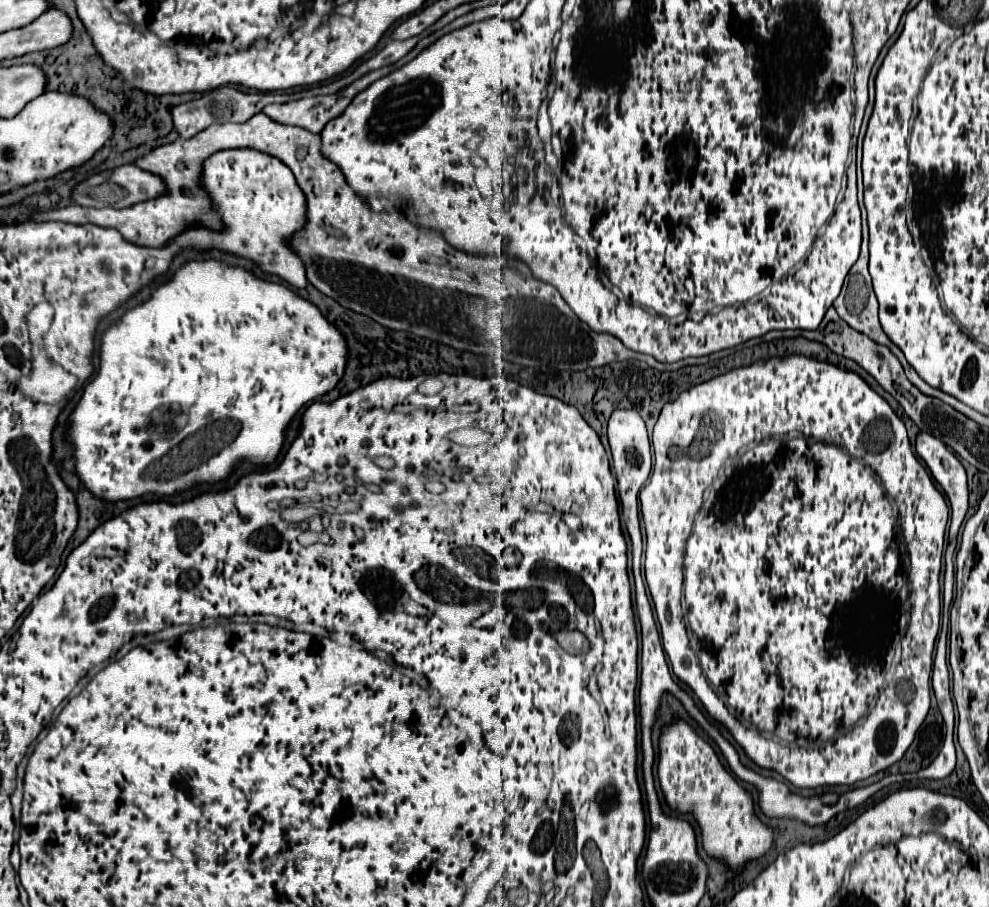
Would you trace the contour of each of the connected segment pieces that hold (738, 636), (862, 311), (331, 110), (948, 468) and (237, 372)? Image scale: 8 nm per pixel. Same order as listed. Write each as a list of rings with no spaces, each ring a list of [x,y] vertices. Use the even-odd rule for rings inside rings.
[[[788,355],[732,369],[724,375],[712,377],[710,381],[694,385],[692,389],[684,391],[676,401],[666,403],[654,425],[652,447],[656,457],[652,477],[648,485],[640,491],[642,515],[648,535],[644,569],[646,569],[646,584],[660,621],[662,645],[670,659],[674,675],[694,691],[694,695],[708,711],[708,715],[730,731],[730,735],[736,739],[736,743],[742,747],[742,751],[750,761],[754,761],[762,769],[780,773],[786,781],[790,781],[798,789],[816,789],[822,785],[854,785],[856,781],[864,781],[870,775],[876,775],[878,771],[884,771],[896,761],[900,761],[902,755],[912,745],[916,731],[920,729],[920,725],[924,723],[930,711],[934,643],[935,641],[937,643],[941,633],[942,615],[948,613],[950,621],[951,610],[951,606],[941,608],[940,579],[938,579],[940,568],[943,574],[945,573],[946,564],[945,559],[942,559],[942,553],[944,553],[944,531],[947,530],[950,509],[944,495],[936,489],[928,469],[916,457],[904,421],[874,389],[870,389],[870,385],[858,373],[840,369],[832,363],[816,361],[812,357]],[[736,451],[738,457],[732,463],[728,463],[728,455],[736,455]],[[900,535],[904,535],[904,547],[908,555],[906,551],[902,555]],[[682,577],[684,577],[686,617],[680,607]],[[900,647],[902,647],[900,665],[892,681],[886,681],[884,665],[888,663],[888,655],[896,657],[900,653]]]
[[[864,247],[860,259],[854,263],[852,271],[848,273],[846,287],[834,301],[834,309],[852,329],[868,335],[880,345],[892,347],[888,335],[884,335],[880,321],[878,321],[878,301],[872,291],[870,275],[868,275],[868,249]]]
[[[380,67],[380,69],[374,69],[366,75],[362,75],[360,79],[350,83],[346,89],[340,89],[338,93],[298,99],[298,101],[290,101],[290,103],[282,103],[282,105],[268,105],[268,107],[264,107],[264,113],[270,119],[276,119],[278,123],[298,125],[312,133],[320,133],[328,121],[332,121],[344,113],[344,109],[350,105],[350,101],[360,91],[364,91],[368,85],[372,85],[376,79],[380,79],[388,73],[390,73],[390,67]]]
[[[928,433],[918,435],[916,451],[922,457],[922,461],[928,465],[928,469],[932,471],[934,479],[944,489],[944,493],[948,495],[951,508],[948,538],[949,541],[956,541],[962,521],[968,513],[968,477],[966,477],[966,469],[954,457],[954,453],[948,451],[948,447],[940,439],[936,439]]]
[[[190,261],[178,269],[178,273],[170,279],[170,283],[160,285],[152,297],[136,309],[130,309],[118,325],[112,325],[104,333],[102,353],[100,353],[100,371],[92,383],[86,385],[82,399],[78,401],[72,417],[68,439],[74,445],[76,455],[76,471],[86,485],[86,489],[102,497],[106,501],[132,499],[144,493],[160,493],[172,495],[172,487],[188,487],[188,483],[216,483],[226,479],[238,461],[246,459],[252,465],[268,465],[276,459],[282,449],[284,431],[296,411],[312,401],[320,399],[324,393],[336,387],[336,383],[344,375],[348,357],[348,347],[342,333],[324,319],[318,307],[298,297],[294,291],[280,283],[266,281],[242,267],[232,267],[222,261]]]

